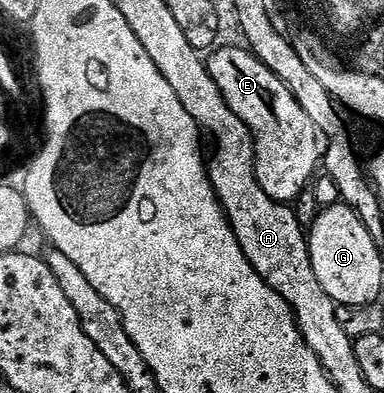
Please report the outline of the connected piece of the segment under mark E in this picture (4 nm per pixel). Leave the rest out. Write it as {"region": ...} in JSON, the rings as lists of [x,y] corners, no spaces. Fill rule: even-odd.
{"region":[[[221,46],[209,55],[210,75],[216,80],[216,88],[220,88],[224,100],[228,100],[232,112],[236,112],[252,132],[254,167],[260,188],[264,188],[272,200],[293,203],[293,198],[300,197],[302,189],[311,185],[316,174],[314,169],[318,170],[323,161],[324,146],[318,128],[288,86],[257,55],[242,46],[242,50],[238,46]]]}

